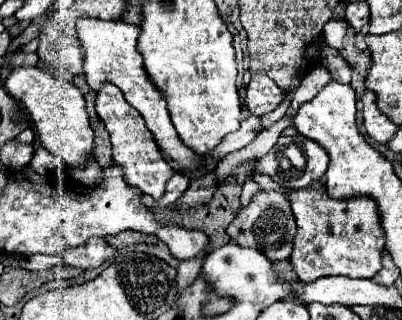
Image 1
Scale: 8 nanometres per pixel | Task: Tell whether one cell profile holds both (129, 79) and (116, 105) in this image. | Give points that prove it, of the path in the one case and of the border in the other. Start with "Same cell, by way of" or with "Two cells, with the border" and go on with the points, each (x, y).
Two cells, with the border (96, 91), (100, 90), (106, 82), (111, 82), (120, 88), (128, 104), (131, 104), (142, 115), (148, 130), (153, 134), (153, 139), (163, 153)

